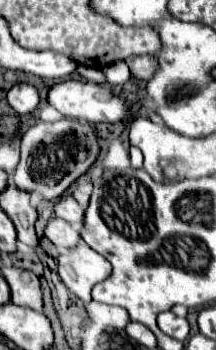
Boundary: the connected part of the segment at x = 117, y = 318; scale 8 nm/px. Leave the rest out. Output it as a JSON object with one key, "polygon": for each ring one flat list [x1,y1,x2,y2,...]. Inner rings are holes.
{"polygon":[[90,301,86,303,86,311,90,315,92,321,114,327,114,329,124,329,128,319,128,313,122,307,114,307,114,305,106,305,100,301]]}

